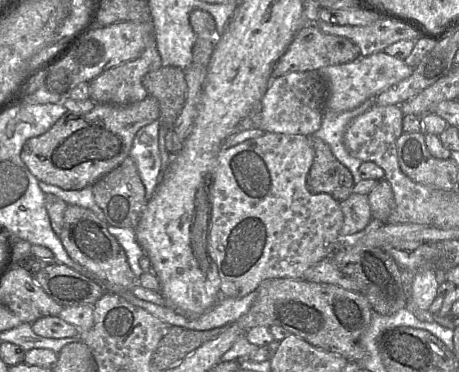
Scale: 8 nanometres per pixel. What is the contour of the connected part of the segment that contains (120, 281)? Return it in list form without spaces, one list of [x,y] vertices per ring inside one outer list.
[[[68,205],[64,212],[59,238],[68,255],[101,281],[132,288],[139,284],[138,279],[129,266],[124,249],[109,233],[107,225],[106,221],[101,221],[91,210],[77,205]]]

